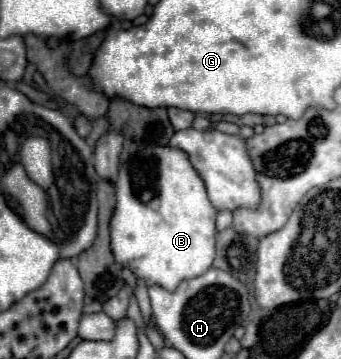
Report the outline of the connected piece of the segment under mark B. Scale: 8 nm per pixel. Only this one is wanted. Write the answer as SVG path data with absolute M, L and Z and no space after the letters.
M142 141L124 145L114 187L116 211L110 231L112 253L120 267L128 267L148 285L162 285L168 291L212 267L216 209L210 205L206 187L186 153Z

